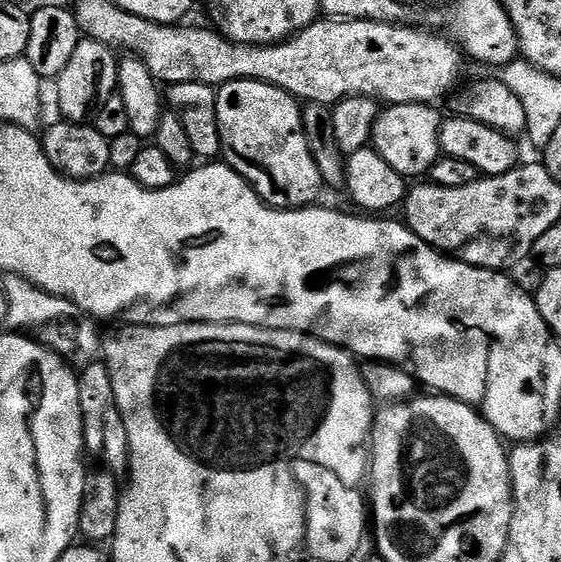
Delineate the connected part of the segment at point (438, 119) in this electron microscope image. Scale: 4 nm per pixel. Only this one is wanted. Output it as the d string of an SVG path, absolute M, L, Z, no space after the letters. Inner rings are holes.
M395 103L386 106L378 114L377 123L373 126L373 138L371 140L373 150L378 151L384 157L384 160L400 175L406 177L412 177L412 175L421 175L417 177L428 176L432 172L437 160L442 158L443 155L441 150L443 115L440 115L436 111L437 109L436 106L428 103Z

